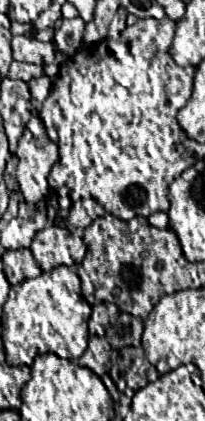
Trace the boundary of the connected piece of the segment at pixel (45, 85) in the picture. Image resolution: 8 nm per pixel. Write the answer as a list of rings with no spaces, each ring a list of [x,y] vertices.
[[[40,77],[40,79],[32,79],[32,107],[34,111],[40,111],[44,99],[49,96],[52,90],[52,80],[50,77]]]

